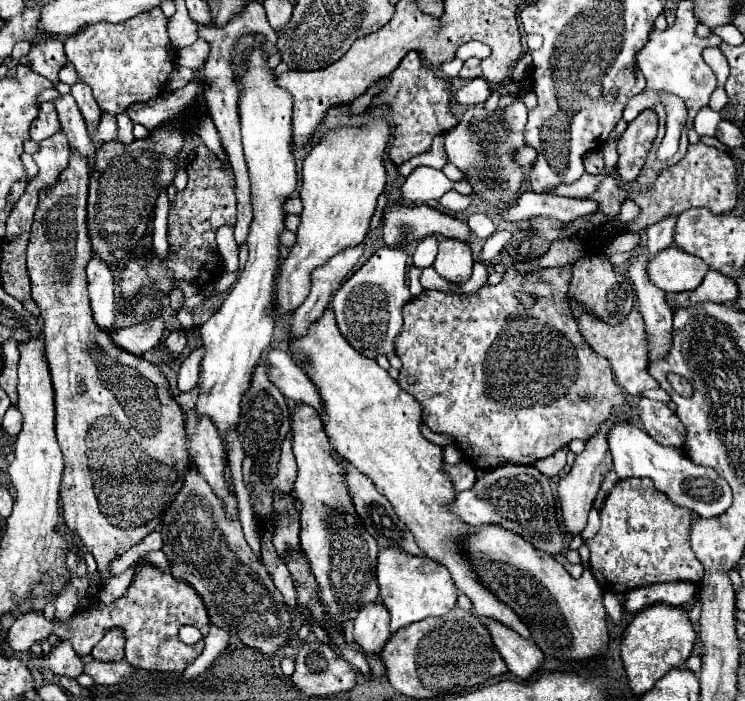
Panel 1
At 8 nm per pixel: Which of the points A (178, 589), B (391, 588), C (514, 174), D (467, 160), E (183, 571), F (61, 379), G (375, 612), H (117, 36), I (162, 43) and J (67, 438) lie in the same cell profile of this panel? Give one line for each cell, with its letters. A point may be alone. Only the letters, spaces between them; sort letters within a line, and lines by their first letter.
A
B
C D
E
F J
G
H I

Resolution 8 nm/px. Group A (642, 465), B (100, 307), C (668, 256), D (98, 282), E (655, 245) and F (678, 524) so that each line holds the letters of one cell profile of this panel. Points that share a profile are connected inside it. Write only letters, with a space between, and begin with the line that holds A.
A
B D
C
E
F

